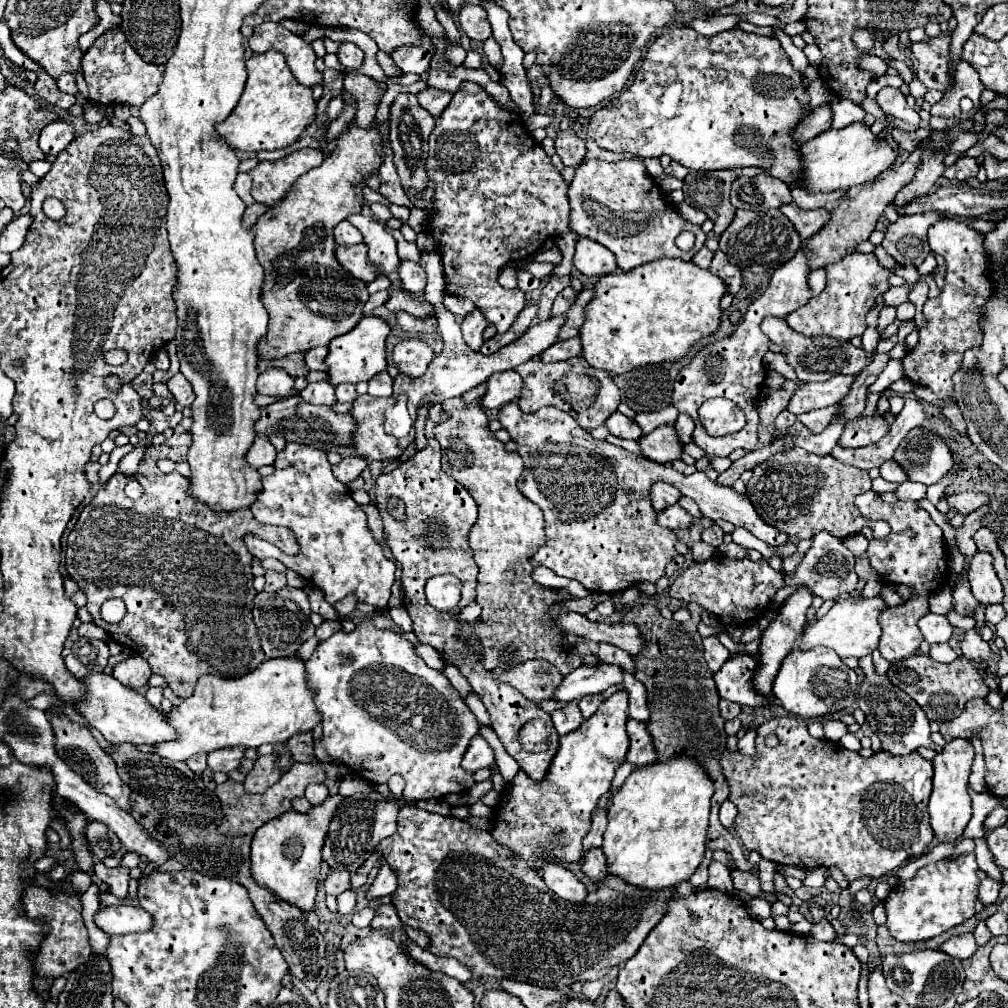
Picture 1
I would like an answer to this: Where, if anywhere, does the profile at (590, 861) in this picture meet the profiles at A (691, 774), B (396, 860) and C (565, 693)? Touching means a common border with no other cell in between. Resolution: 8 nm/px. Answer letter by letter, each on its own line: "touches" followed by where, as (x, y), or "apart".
A: touches (605, 860)
B: touches (601, 880)
C: apart

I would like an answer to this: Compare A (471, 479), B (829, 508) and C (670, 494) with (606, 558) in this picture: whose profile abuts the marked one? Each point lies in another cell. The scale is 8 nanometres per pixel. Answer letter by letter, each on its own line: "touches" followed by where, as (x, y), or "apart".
A: touches (534, 504)
B: touches (764, 520)
C: touches (665, 482)

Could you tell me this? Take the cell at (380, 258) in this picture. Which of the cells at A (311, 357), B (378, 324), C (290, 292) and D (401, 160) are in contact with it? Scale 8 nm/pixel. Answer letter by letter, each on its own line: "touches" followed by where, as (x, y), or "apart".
A: apart
B: apart
C: touches (352, 213)
D: apart

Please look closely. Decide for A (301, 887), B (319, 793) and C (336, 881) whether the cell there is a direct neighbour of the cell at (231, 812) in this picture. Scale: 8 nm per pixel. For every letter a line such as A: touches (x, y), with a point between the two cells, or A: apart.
A: touches (270, 820)
B: touches (309, 784)
C: apart

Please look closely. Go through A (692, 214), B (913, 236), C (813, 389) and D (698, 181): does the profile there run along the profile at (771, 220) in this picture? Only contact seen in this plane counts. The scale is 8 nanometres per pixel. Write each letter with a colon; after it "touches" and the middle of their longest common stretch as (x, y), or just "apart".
A: apart
B: apart
C: apart
D: touches (729, 224)

